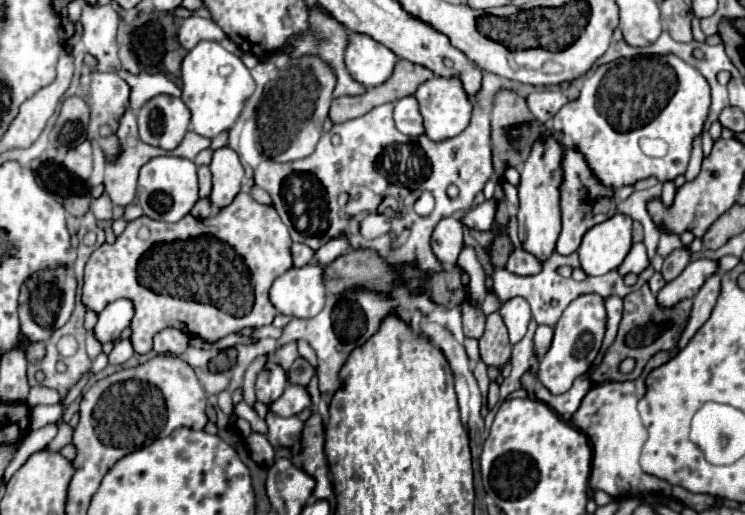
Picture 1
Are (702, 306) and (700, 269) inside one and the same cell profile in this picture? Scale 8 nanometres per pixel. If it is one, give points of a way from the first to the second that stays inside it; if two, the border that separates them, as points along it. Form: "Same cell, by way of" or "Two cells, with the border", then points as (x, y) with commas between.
Two cells, with the border (692, 299), (701, 289), (705, 280), (711, 274), (716, 274), (718, 271)

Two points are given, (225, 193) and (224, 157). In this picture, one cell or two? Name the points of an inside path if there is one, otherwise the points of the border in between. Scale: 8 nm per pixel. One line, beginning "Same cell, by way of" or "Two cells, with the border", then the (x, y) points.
Same cell, by way of (221, 175)

